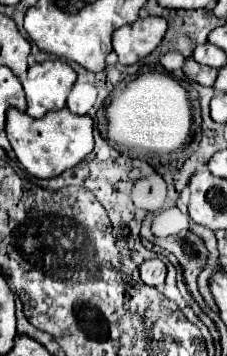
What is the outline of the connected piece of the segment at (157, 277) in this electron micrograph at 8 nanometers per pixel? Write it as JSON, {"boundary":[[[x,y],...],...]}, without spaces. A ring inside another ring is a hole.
{"boundary":[[[153,258],[153,260],[145,260],[145,262],[141,262],[139,270],[141,270],[141,280],[143,280],[147,286],[161,288],[161,284],[165,282],[167,268],[165,268],[165,264],[163,264],[159,258]]]}

